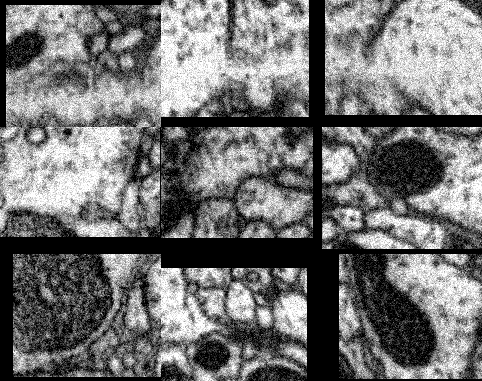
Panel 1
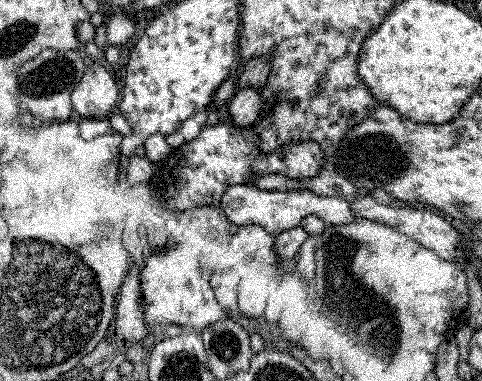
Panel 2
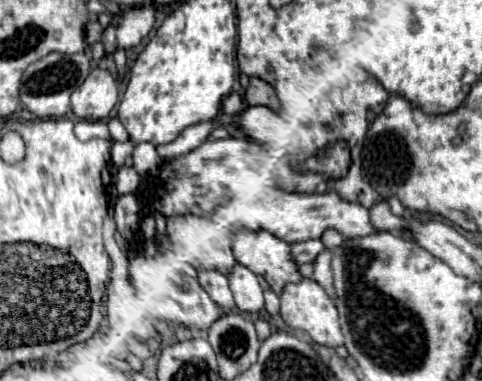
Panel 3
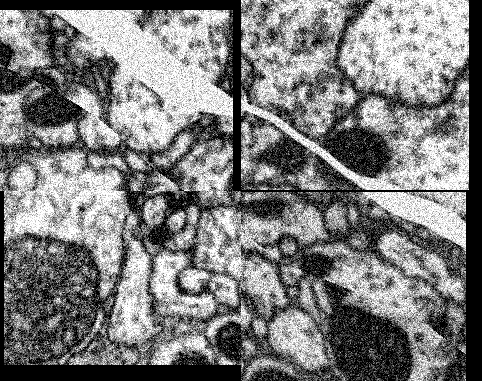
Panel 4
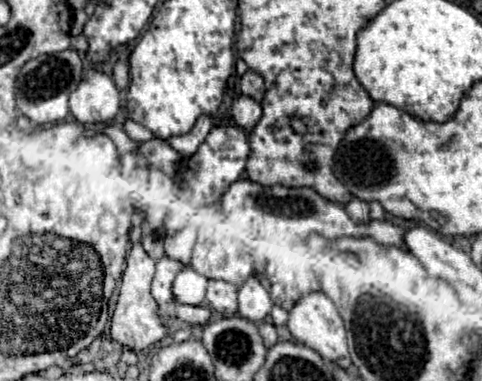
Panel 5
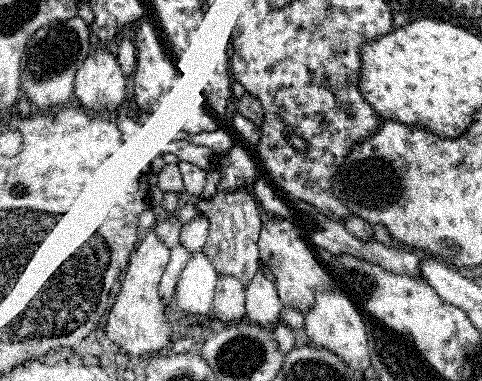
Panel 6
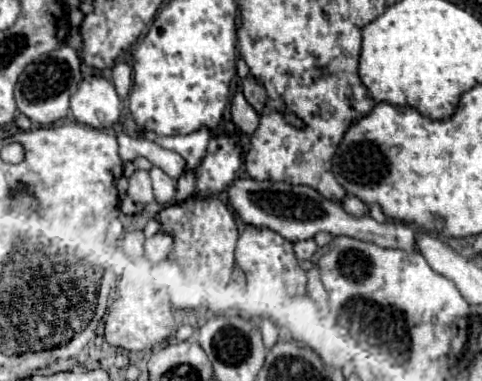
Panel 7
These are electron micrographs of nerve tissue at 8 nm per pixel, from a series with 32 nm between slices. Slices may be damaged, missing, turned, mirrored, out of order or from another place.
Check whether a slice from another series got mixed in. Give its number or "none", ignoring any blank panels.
none

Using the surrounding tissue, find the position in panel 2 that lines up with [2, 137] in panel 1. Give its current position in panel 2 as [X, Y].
[1, 161]

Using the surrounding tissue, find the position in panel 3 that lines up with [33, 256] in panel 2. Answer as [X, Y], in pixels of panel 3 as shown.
[22, 257]

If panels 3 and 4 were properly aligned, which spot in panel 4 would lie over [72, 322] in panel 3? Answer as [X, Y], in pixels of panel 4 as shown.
[74, 331]

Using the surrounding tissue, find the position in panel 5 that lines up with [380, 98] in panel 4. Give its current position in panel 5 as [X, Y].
[393, 109]

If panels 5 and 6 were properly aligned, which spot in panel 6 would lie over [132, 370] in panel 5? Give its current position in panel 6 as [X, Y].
[128, 373]

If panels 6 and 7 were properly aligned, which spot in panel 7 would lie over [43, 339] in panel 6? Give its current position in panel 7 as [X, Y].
[43, 353]

